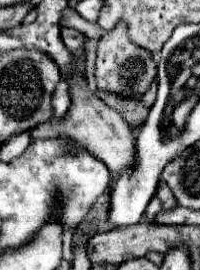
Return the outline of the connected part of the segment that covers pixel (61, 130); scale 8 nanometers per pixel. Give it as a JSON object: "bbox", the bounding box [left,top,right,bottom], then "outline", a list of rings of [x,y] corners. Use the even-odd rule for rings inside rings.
{"bbox":[32,77,134,177],"outline":[[[74,77],[72,85],[72,105],[68,115],[58,123],[58,121],[48,121],[42,123],[38,127],[34,127],[32,139],[52,139],[52,137],[70,137],[74,141],[78,141],[78,145],[82,145],[86,151],[90,151],[96,159],[100,159],[110,173],[114,173],[116,177],[126,171],[132,163],[134,163],[134,131],[128,127],[128,123],[122,119],[122,115],[118,111],[112,111],[106,103],[102,103],[96,95],[90,93],[88,85],[82,83],[82,79]]]}

